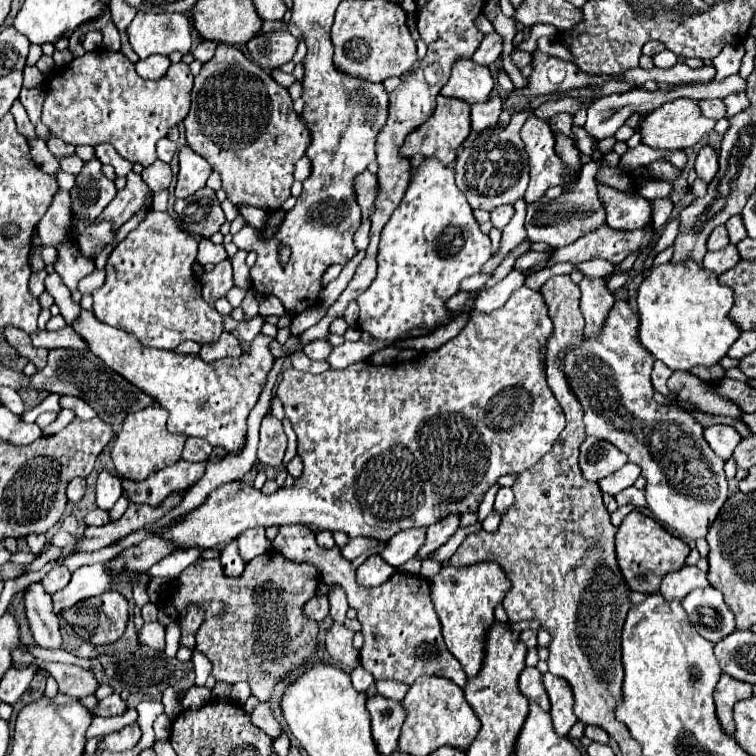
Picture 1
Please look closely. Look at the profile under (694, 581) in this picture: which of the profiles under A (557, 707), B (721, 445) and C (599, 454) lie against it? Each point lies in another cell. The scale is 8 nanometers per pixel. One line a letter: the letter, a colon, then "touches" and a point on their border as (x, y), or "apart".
A: apart
B: apart
C: apart

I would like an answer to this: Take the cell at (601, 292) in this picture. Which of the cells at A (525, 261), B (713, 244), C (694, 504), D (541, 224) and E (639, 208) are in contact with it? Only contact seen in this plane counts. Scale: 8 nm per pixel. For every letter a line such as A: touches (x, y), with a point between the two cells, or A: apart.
A: apart
B: apart
C: touches (602, 323)
D: apart
E: apart

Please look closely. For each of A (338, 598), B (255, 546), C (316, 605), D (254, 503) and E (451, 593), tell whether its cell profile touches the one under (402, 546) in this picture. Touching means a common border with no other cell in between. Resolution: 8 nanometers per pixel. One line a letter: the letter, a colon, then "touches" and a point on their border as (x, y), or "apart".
A: apart
B: apart
C: apart
D: touches (403, 530)
E: apart

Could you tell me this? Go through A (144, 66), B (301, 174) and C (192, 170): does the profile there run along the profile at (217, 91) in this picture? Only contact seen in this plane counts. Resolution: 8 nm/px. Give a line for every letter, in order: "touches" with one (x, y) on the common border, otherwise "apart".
A: apart
B: touches (295, 164)
C: touches (200, 156)

